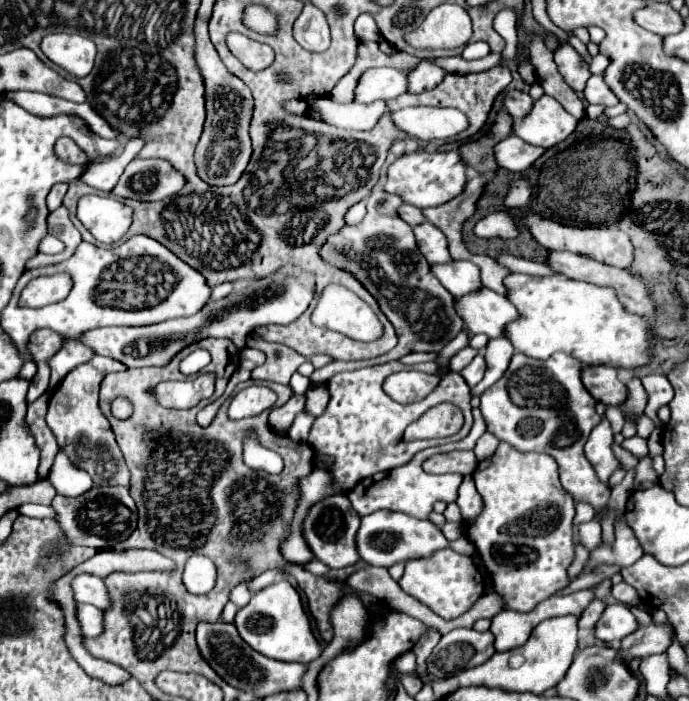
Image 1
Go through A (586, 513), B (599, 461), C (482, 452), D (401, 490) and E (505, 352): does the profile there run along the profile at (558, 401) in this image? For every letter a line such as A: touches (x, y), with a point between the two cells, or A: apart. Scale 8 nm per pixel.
A: touches (587, 503)
B: touches (588, 458)
C: touches (493, 435)
D: touches (483, 418)
E: touches (497, 380)

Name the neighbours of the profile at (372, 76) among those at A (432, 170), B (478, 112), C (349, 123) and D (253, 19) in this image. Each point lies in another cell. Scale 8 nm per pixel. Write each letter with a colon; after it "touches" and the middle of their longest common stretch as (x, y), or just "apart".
A: apart
B: touches (396, 96)
C: touches (370, 102)
D: apart

